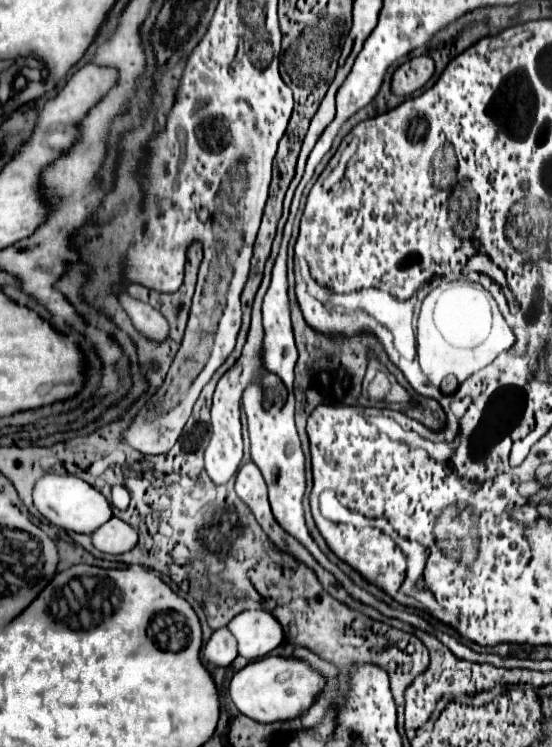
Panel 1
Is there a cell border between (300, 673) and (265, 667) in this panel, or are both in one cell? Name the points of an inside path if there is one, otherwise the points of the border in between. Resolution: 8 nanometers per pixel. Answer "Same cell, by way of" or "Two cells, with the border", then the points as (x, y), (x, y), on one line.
Same cell, by way of (283, 665)

